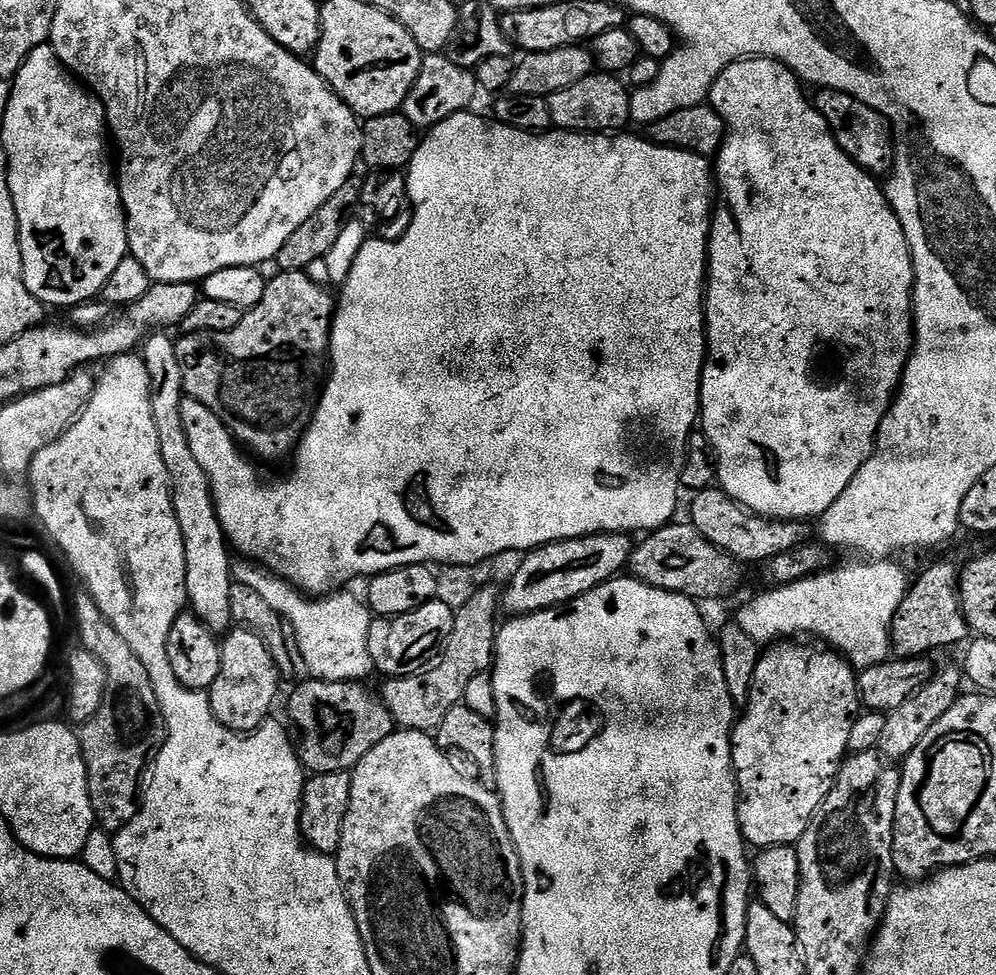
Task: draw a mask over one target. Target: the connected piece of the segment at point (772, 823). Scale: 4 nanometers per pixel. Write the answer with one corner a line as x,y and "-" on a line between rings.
776,642
763,653
762,659
754,670
754,682
748,695
748,703
743,705
742,715
737,719
735,728
732,729
732,770
736,773
740,833
743,834
745,841
751,847
752,844
756,847
756,850
773,848
783,844
795,846
802,838
802,834
806,834
806,830
811,826
813,818
816,817
816,811
822,807
824,799
830,794
832,784
835,782
838,773
840,773
841,764
849,755
850,730
854,730
856,717
861,715
862,712
860,681
857,669
835,650
829,650
824,646
811,648
808,644
796,643
800,642

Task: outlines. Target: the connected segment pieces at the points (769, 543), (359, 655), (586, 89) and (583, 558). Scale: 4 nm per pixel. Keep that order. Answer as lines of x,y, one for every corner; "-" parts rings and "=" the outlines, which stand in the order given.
719,486
701,488
693,496
696,497
692,500
691,524
696,527
698,534
702,534
702,538
721,548
728,556
739,560
741,565
763,565
778,554
797,548
809,539
807,523
799,520
772,520
769,516
759,516
757,512
752,512
734,498
730,498
730,494
726,494
=
241,556
232,561
232,579
253,588
284,621
293,626
299,661
313,679
358,682
373,673
369,634
374,617
361,597
359,599
348,592
350,590
308,597
263,565
=
593,74
582,78
582,82
574,82
574,86
566,86
566,90
558,90
553,96
547,97
550,106
550,118
557,129
565,132
594,132
597,134
616,134
630,124
630,88
619,75
=
599,532
596,536
579,536
569,540
556,540
533,548
523,557
520,569
512,576
508,584
508,593
502,596
502,604
516,616
529,616
531,612
540,612
544,608
557,608
559,604
568,604
582,594
594,590
599,584
613,579
627,569
628,559
632,556
634,540
631,535
622,532

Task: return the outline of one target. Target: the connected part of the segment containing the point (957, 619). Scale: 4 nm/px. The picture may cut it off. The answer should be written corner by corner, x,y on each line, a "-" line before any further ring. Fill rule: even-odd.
932,564
911,581
892,623
892,650
897,657
927,657
932,654
928,652
963,645
969,639
970,629
960,605
960,574
961,569
952,564

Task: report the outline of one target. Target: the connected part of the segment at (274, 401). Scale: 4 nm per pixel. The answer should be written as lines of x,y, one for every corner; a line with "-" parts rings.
280,271
271,277
264,285
262,302
247,309
234,330
190,332
176,340
178,367
182,370
185,393
211,410
253,457
261,456
264,460
280,460
283,456
293,455
316,411
330,368
328,347
334,296
327,292
329,289
323,283
320,285
308,275
307,271

